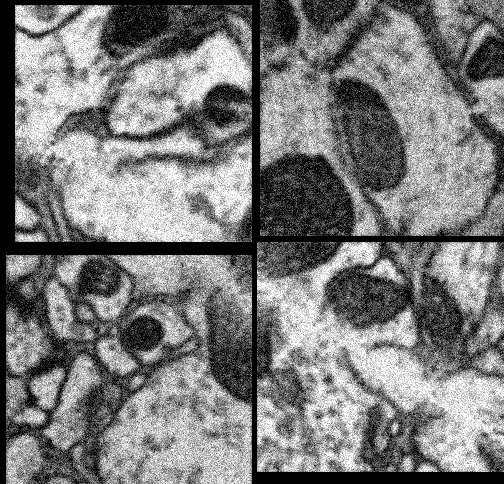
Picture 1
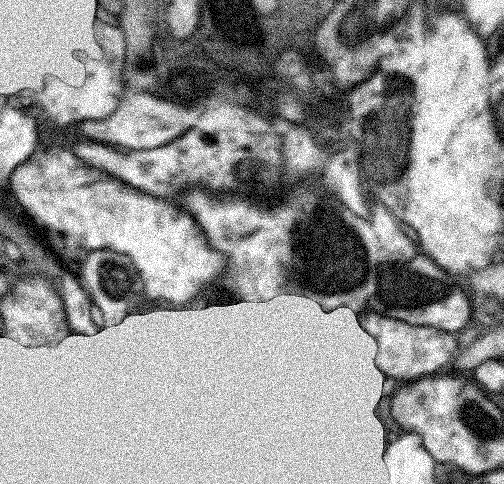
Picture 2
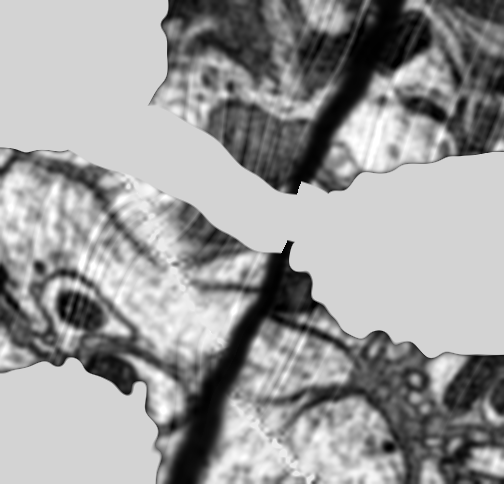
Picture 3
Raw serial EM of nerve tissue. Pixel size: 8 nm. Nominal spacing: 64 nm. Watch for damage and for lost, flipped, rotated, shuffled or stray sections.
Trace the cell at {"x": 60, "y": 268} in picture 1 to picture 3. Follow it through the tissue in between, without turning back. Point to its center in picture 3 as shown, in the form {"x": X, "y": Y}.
{"x": 75, "y": 310}

